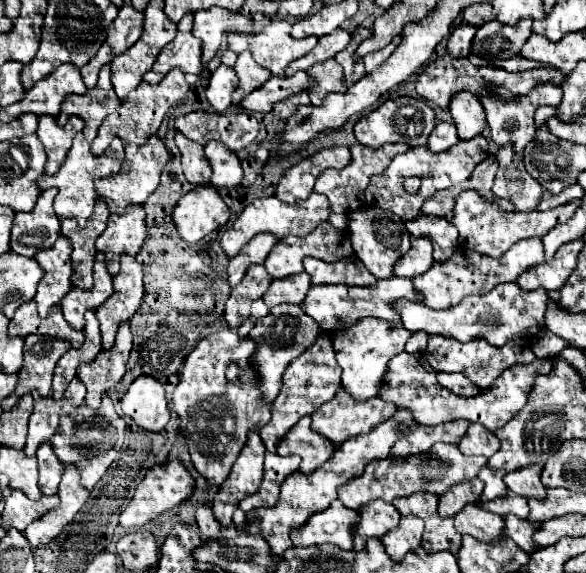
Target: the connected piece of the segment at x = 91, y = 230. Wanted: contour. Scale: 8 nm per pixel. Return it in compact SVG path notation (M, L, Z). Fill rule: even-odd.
M97 199L95 205L95 217L89 219L89 225L85 229L79 229L73 219L61 221L61 235L69 237L73 245L73 275L71 283L79 289L91 289L93 287L93 261L95 261L95 239L99 237L99 231L103 231L103 223L107 221L109 211L103 199ZM93 219L97 225L93 227Z

